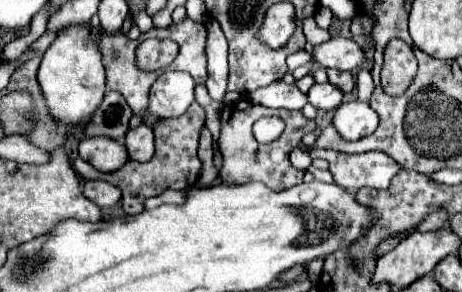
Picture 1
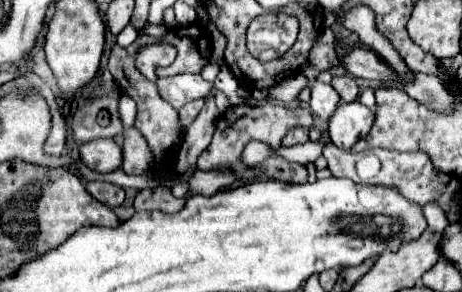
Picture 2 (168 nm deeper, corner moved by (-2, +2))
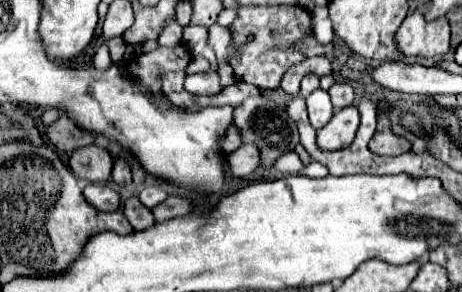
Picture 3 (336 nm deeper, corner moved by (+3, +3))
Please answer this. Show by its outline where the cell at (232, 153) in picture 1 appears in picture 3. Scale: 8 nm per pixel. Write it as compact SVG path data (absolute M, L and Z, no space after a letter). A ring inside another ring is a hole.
M230 127L228 133L226 133L226 137L224 137L224 141L222 141L222 151L224 151L224 153L232 153L232 151L236 151L240 145L242 145L242 139L240 139L236 127Z

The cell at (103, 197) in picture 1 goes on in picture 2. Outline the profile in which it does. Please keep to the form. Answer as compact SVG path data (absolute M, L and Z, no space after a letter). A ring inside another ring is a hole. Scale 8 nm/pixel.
M87 182L87 192L105 206L119 206L125 200L125 190L107 182Z

